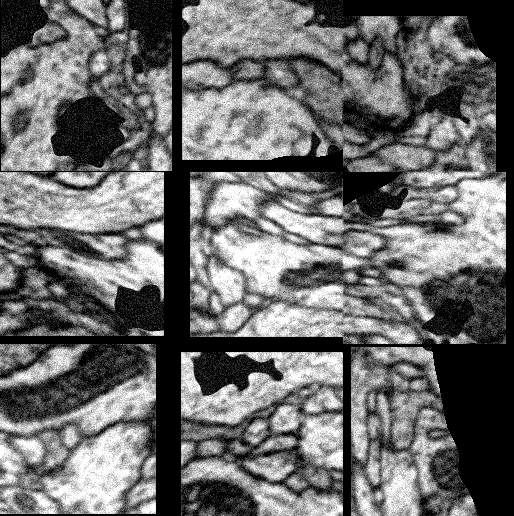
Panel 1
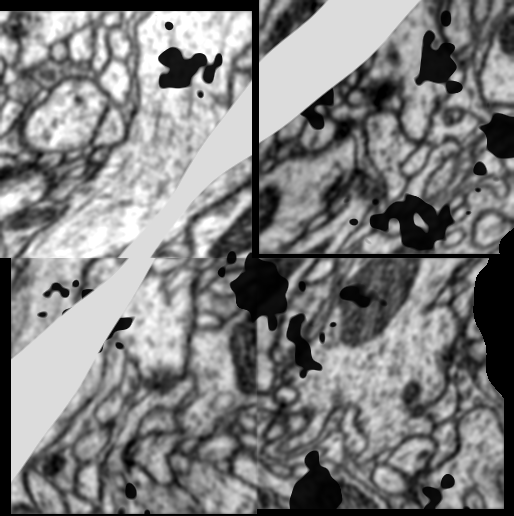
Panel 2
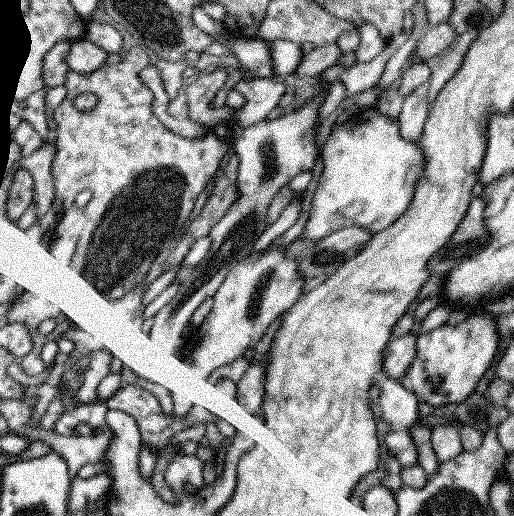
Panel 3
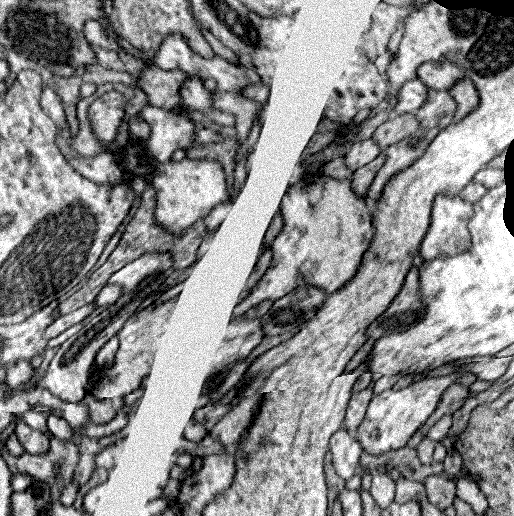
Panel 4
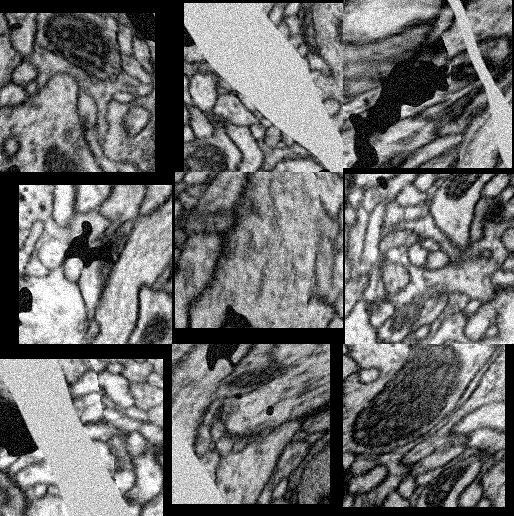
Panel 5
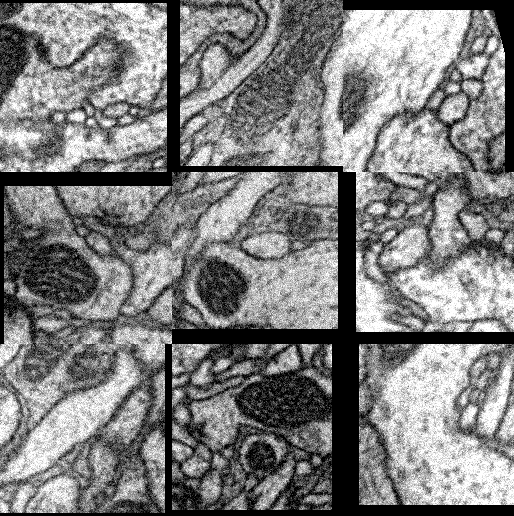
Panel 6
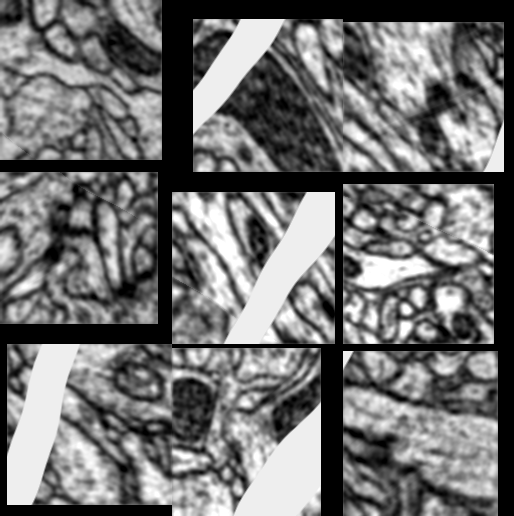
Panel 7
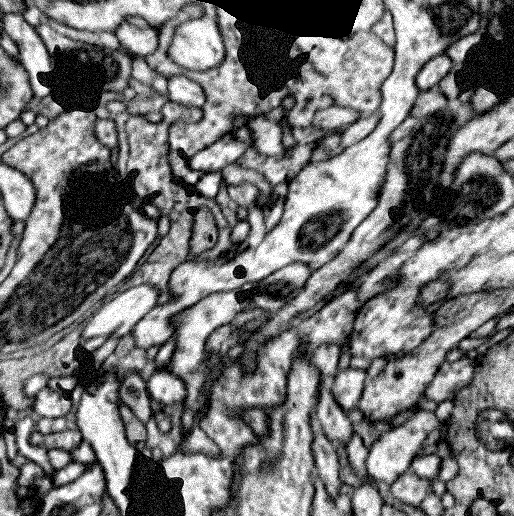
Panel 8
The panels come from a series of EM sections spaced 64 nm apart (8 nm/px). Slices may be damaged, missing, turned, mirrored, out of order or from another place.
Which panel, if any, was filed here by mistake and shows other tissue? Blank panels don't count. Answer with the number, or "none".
6

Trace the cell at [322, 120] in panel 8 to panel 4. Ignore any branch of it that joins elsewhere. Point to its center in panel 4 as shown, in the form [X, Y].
[244, 109]

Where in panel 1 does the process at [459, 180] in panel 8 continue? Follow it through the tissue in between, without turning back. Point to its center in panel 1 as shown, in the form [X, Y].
[199, 76]

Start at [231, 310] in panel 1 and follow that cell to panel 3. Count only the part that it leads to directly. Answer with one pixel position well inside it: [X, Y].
[250, 392]

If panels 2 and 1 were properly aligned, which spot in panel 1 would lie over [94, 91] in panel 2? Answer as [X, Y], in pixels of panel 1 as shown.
[310, 434]

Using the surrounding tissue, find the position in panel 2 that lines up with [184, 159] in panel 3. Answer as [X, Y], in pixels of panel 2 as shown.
[334, 360]

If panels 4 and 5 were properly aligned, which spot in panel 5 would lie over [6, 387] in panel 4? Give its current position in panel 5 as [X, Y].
[392, 211]

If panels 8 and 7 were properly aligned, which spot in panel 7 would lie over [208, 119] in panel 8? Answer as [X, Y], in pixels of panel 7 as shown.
[76, 243]

